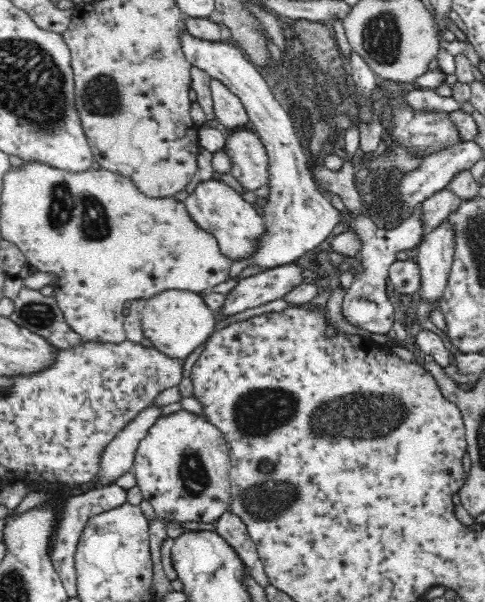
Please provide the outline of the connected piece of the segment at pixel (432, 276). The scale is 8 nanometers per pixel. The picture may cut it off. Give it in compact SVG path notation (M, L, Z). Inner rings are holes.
M448 216L444 222L435 230L427 230L424 240L417 246L417 264L420 272L421 286L419 291L420 300L423 302L431 302L435 304L437 300L442 298L445 288L448 284L450 270L452 267L455 246L455 231L448 221Z

